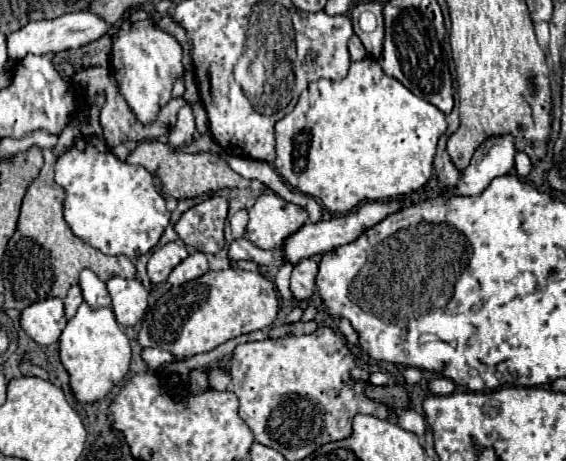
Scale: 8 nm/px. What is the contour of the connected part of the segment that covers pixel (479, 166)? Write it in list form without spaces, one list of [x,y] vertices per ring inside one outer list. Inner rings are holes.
[[[509,136],[487,138],[475,152],[469,168],[461,170],[463,178],[457,182],[457,186],[451,188],[451,192],[455,196],[481,194],[493,178],[505,176],[513,170],[515,152],[517,150],[513,146],[513,138]]]

